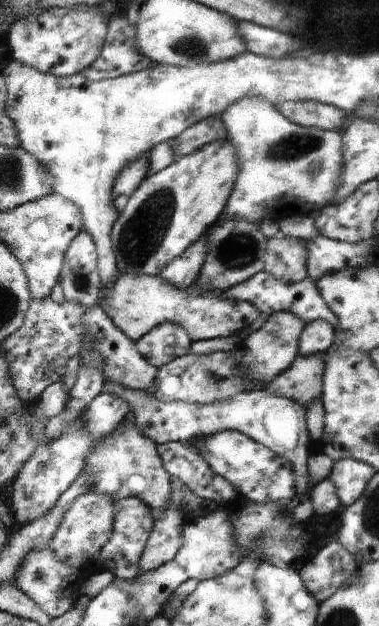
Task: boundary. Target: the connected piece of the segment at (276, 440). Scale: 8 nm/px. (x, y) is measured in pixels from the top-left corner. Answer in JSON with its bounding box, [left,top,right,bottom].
[105,384,314,501]

